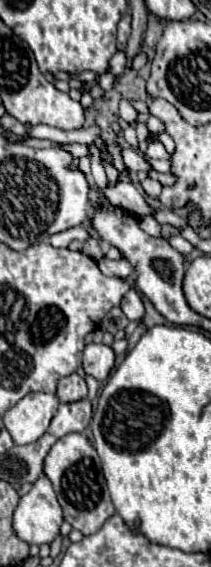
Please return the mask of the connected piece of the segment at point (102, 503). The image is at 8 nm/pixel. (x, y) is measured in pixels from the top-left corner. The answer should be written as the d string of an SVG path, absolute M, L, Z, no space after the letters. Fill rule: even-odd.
M82 433L64 435L50 447L44 459L44 475L52 481L58 503L64 511L64 519L84 535L96 533L104 525L104 521L114 515L114 505L108 495L98 453Z

